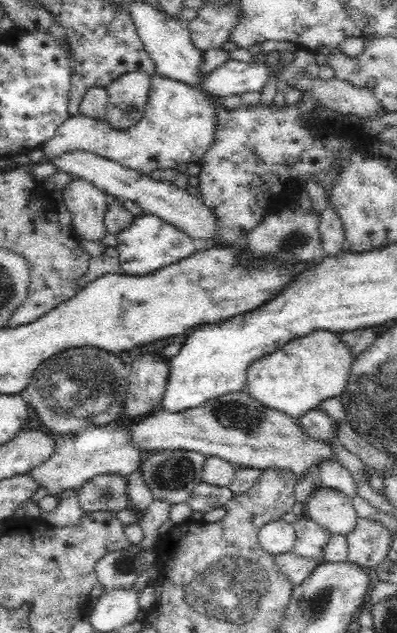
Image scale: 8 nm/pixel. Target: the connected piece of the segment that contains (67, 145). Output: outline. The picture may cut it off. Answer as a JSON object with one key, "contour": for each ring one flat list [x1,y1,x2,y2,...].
{"contour":[[154,74,151,77,144,117,127,130,114,130,107,121,78,114,70,116,41,151,48,159,82,151,111,159,120,165,149,175,156,169,174,169,180,163,197,162,214,139,216,112,210,98,185,83]]}

